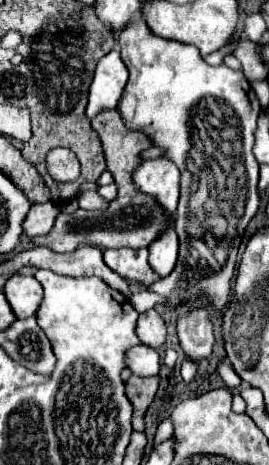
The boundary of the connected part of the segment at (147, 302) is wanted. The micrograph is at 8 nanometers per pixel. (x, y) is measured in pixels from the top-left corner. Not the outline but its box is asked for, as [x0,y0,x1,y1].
[130,290,166,312]

